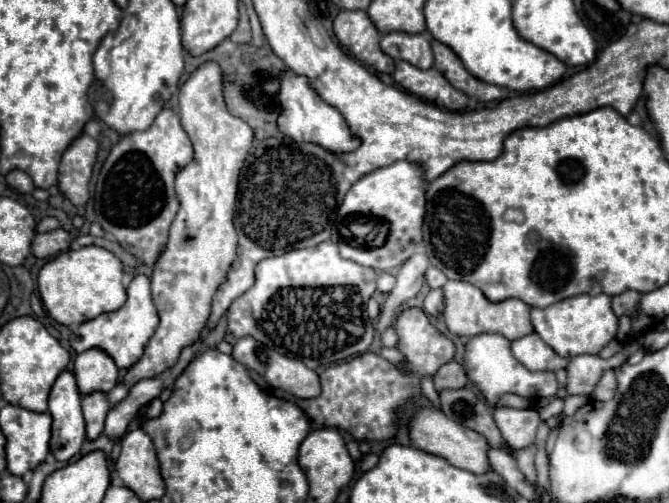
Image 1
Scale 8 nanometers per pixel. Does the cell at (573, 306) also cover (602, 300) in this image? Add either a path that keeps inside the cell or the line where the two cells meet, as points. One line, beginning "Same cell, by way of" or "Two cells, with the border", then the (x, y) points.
Same cell, by way of (581, 314)

